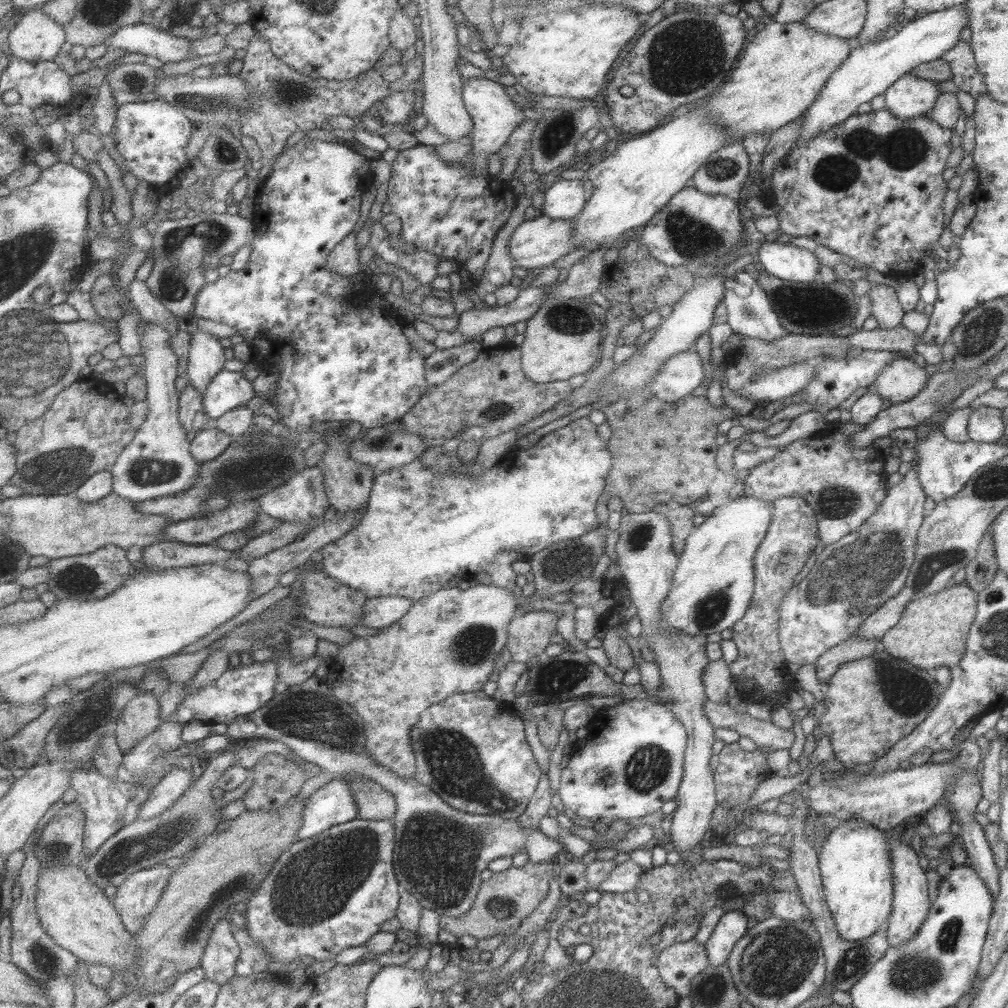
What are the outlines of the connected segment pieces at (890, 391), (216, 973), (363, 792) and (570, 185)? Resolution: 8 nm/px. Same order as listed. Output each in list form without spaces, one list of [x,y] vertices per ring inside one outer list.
[[[897,358],[879,371],[879,376],[875,377],[872,386],[881,398],[888,400],[892,405],[915,397],[923,389],[925,381],[925,367],[908,358]]]
[[[219,921],[215,924],[200,966],[204,969],[207,979],[224,985],[231,978],[238,976],[236,969],[241,953],[241,946],[233,934],[231,921]]]
[[[337,775],[338,780],[345,780],[359,802],[358,818],[366,820],[393,820],[398,811],[395,795],[365,775]]]
[[[585,178],[577,179],[557,179],[555,183],[549,187],[546,191],[546,200],[542,210],[544,216],[549,216],[554,220],[573,219],[583,213],[586,206],[587,190],[585,190],[585,184],[583,181]]]

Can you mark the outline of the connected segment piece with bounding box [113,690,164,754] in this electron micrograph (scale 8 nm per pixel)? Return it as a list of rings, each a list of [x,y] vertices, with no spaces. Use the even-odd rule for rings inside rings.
[[[140,690],[138,698],[130,701],[129,708],[123,712],[113,732],[119,739],[122,752],[129,754],[138,747],[139,742],[156,732],[161,724],[164,722],[160,698],[155,698],[147,690]]]

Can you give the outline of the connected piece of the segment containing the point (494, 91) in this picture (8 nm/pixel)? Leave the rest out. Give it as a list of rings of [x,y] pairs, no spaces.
[[[483,76],[467,78],[463,92],[467,110],[471,113],[475,123],[472,132],[473,141],[471,141],[472,151],[467,155],[467,159],[463,160],[463,164],[473,168],[471,172],[481,176],[481,174],[488,174],[487,172],[489,172],[487,170],[489,158],[493,154],[499,154],[503,144],[509,142],[519,124],[527,120],[527,112],[509,98],[509,94],[505,92],[505,85]]]

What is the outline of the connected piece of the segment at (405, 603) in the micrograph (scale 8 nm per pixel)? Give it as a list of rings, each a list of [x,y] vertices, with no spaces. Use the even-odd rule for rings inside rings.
[[[387,596],[367,599],[363,624],[375,630],[387,628],[399,622],[413,606],[415,600],[404,596]]]

